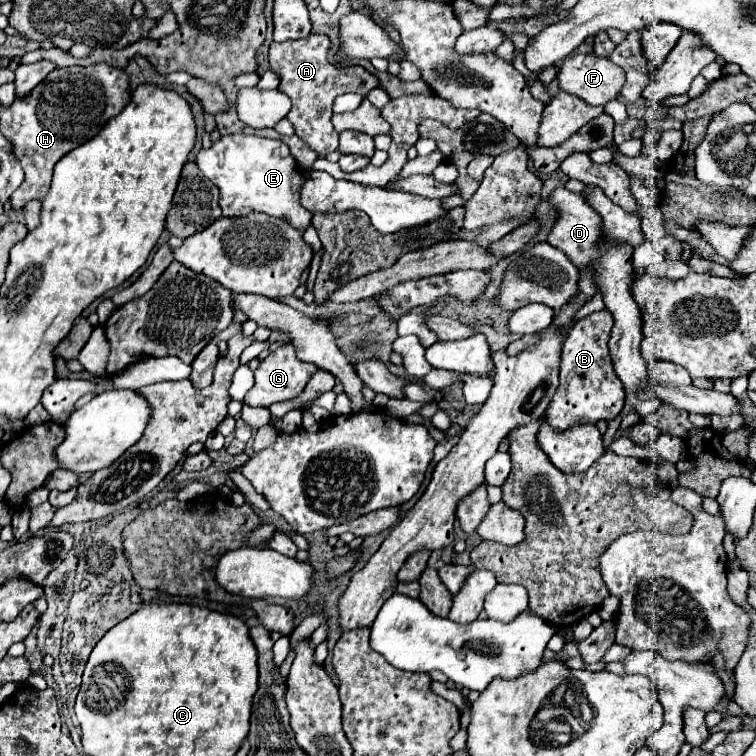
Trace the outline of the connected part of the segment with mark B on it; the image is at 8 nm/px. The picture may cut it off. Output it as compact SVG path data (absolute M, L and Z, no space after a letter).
M608 310L594 312L570 328L562 348L560 386L544 412L546 422L556 430L568 430L580 424L596 424L598 420L612 420L624 406L624 388L614 374L612 358L608 354L608 338L614 320Z

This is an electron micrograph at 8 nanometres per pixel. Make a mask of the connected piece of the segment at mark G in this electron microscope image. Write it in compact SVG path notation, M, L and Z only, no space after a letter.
M284 344L280 348L276 348L274 352L270 352L258 366L258 370L254 372L256 376L256 384L252 386L252 390L246 394L244 398L244 404L248 406L270 406L274 402L284 402L284 400L290 400L290 398L296 398L306 382L312 378L312 374L316 372L316 366L314 364L308 364L308 362L300 362L296 358L296 352L290 344Z

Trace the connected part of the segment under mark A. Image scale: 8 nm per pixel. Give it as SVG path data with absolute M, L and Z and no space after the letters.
M310 34L300 40L288 42L272 42L270 46L270 68L280 74L278 90L288 94L292 100L292 108L288 112L288 120L292 122L296 136L302 138L312 150L324 158L326 154L338 150L338 132L332 128L332 104L336 96L346 92L356 92L366 96L370 90L378 88L378 80L366 72L362 66L338 66L328 62L330 40L324 34Z

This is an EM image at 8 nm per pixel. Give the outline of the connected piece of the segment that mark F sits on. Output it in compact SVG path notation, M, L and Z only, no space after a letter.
M576 54L562 62L556 74L560 90L582 98L590 106L604 106L624 86L624 70L596 54Z

